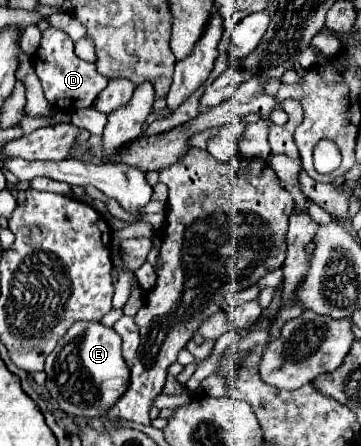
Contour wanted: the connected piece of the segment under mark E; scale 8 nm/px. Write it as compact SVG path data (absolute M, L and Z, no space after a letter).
M75 322L47 356L45 386L63 412L95 418L123 394L127 388L127 370L129 366L121 356L121 338L113 328L105 328L101 322Z

